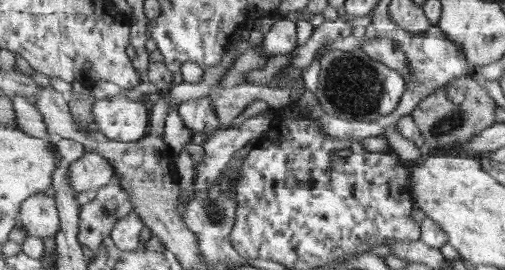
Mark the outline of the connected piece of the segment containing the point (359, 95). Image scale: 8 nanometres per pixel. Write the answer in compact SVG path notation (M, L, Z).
M331 49L323 54L321 72L315 92L324 112L335 117L356 120L376 121L396 111L406 92L402 76L384 64L373 60L363 49L343 52Z

